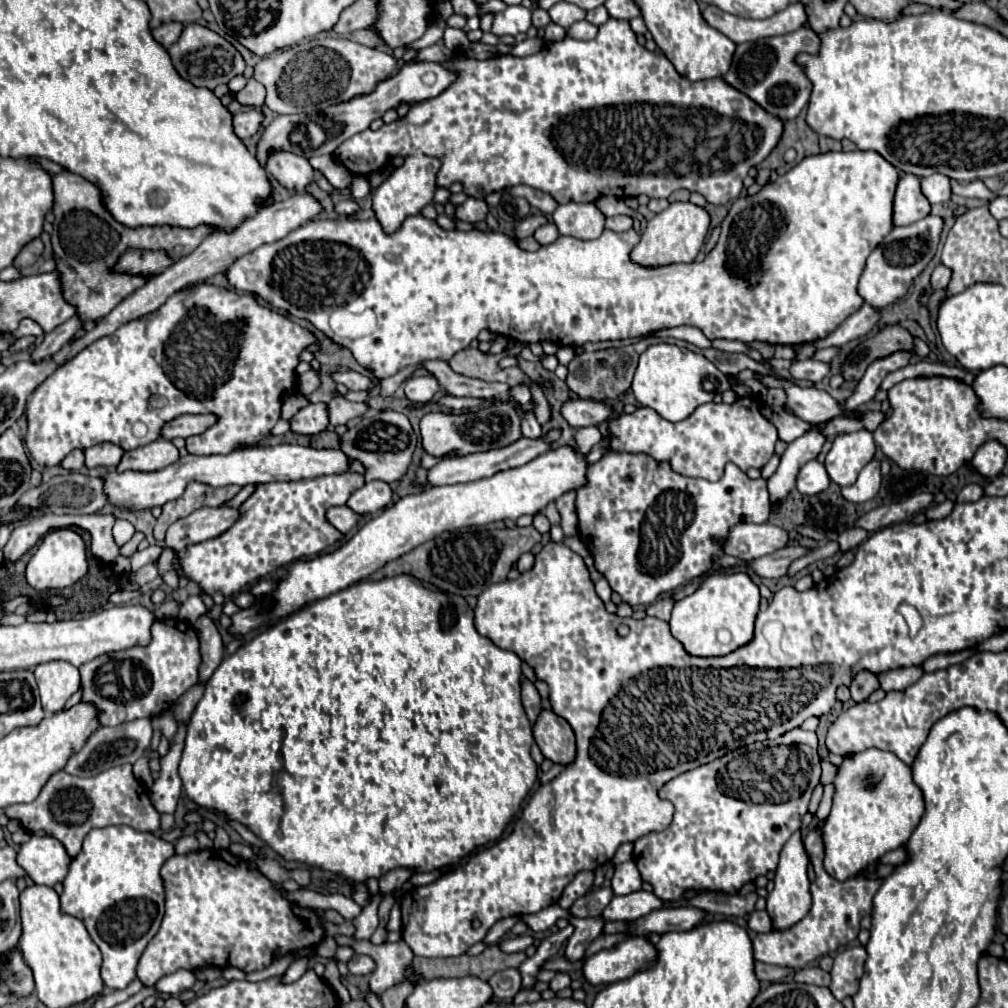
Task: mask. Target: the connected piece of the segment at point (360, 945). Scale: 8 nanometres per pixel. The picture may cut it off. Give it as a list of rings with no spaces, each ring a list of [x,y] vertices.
[[[335,937],[339,945],[351,945],[355,953],[369,955],[375,961],[375,971],[371,973],[371,991],[381,995],[387,987],[399,983],[399,979],[415,979],[411,971],[411,949],[401,939],[397,943],[383,943],[373,945],[371,941],[357,941],[351,937]]]

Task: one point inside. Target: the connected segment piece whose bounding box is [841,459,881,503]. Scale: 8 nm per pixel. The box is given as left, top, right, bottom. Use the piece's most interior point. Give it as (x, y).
(869, 480)

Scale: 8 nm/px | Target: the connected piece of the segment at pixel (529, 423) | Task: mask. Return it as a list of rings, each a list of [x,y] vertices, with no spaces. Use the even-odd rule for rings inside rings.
[[[527,411],[527,413],[521,415],[521,433],[525,437],[531,437],[531,439],[535,439],[535,437],[539,437],[543,433],[541,425],[537,423],[537,419],[535,419],[535,415],[531,411]]]

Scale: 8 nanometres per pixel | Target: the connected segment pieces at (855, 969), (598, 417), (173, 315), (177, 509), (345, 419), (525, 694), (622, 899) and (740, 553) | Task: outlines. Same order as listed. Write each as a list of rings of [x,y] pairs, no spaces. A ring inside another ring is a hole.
[[[863,945],[847,947],[835,955],[835,963],[831,969],[831,985],[833,995],[843,1001],[847,995],[855,995],[859,989],[859,979],[863,975],[863,963],[867,959],[867,951]]]
[[[567,399],[561,405],[561,415],[571,427],[599,425],[611,417],[611,409],[591,399]]]
[[[199,283],[197,287],[183,289],[171,295],[167,303],[157,311],[125,323],[109,337],[97,339],[75,359],[59,367],[59,371],[49,375],[35,389],[27,403],[25,445],[31,451],[31,457],[41,467],[55,467],[73,449],[87,449],[97,443],[109,441],[125,451],[131,451],[151,443],[153,439],[159,439],[163,423],[177,415],[213,413],[219,419],[212,428],[186,439],[186,449],[190,454],[228,454],[247,445],[255,447],[259,441],[271,435],[273,425],[279,421],[281,399],[297,391],[295,369],[299,365],[299,355],[313,343],[317,343],[317,337],[311,331],[293,323],[279,311],[259,305],[253,295]],[[167,371],[175,375],[177,385],[171,383],[171,375],[167,375]],[[135,423],[143,423],[147,427],[147,435],[137,437],[133,433]]]
[[[189,483],[185,493],[175,499],[175,501],[167,501],[161,509],[163,513],[157,519],[157,525],[153,529],[153,537],[157,541],[163,541],[163,535],[167,531],[167,527],[171,523],[175,523],[177,519],[183,519],[187,515],[191,515],[193,511],[201,509],[201,507],[219,507],[221,503],[225,503],[227,499],[231,499],[241,487],[235,485],[227,485],[227,487],[207,487],[205,483]]]
[[[333,397],[329,403],[329,411],[331,411],[331,425],[345,425],[355,417],[363,417],[367,413],[369,405],[367,403],[351,403],[345,397]]]
[[[521,679],[521,701],[523,701],[523,707],[527,711],[529,721],[535,723],[535,719],[541,711],[541,697],[529,679]]]
[[[633,891],[629,895],[617,895],[603,911],[605,921],[635,921],[651,911],[663,907],[663,901],[649,891]]]
[[[739,523],[731,527],[721,549],[725,555],[733,555],[741,561],[753,561],[763,555],[783,549],[787,543],[787,531],[771,523]]]

